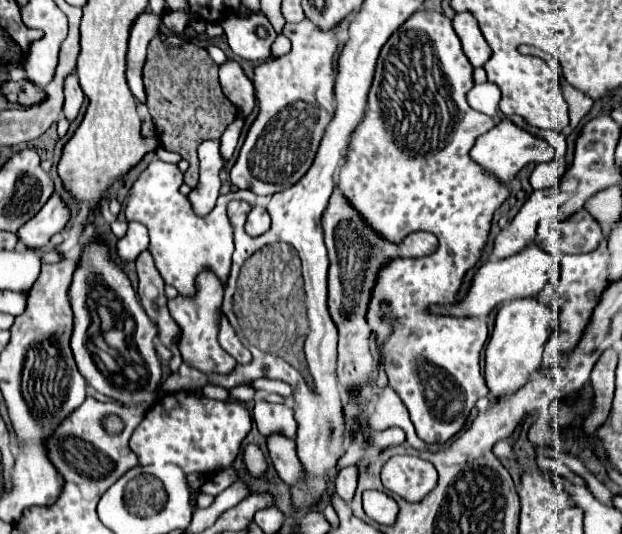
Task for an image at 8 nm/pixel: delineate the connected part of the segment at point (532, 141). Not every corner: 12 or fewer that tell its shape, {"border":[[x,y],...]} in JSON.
{"border":[[503,117],[471,157],[507,183],[549,143]]}

